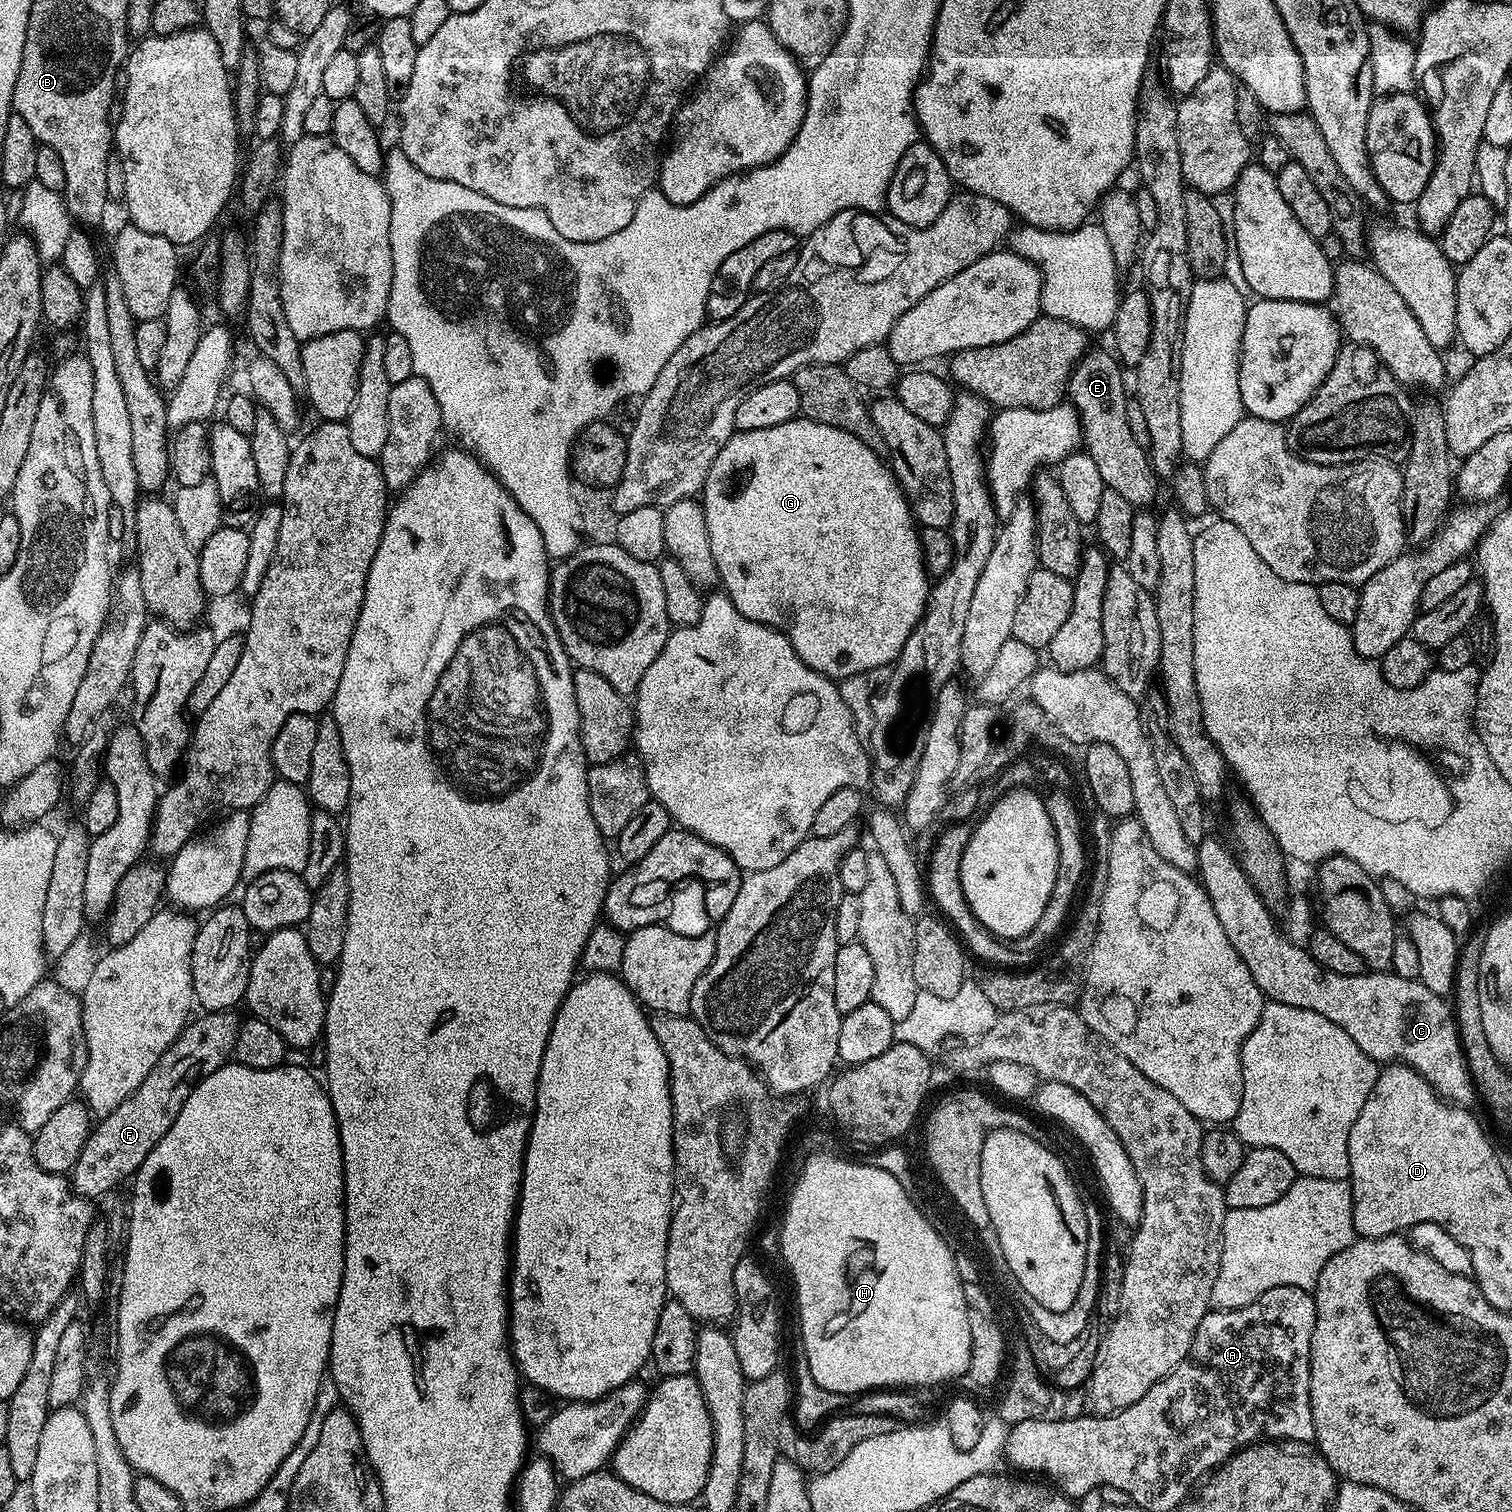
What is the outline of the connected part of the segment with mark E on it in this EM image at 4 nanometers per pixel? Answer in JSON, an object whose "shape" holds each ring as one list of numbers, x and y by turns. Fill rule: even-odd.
{"shape":[[1111,351,1108,352,1085,352,1072,370,1066,396,1080,415,1082,448,1094,458,1104,487,1122,494,1133,506,1148,506,1156,496,1158,477,1146,459,1146,450,1134,442,1126,422,1126,404,1130,396,1124,393,1122,365]]}

